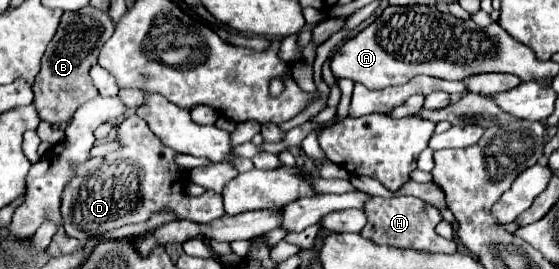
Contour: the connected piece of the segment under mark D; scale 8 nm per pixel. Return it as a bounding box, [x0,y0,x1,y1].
[60,112,224,240]

